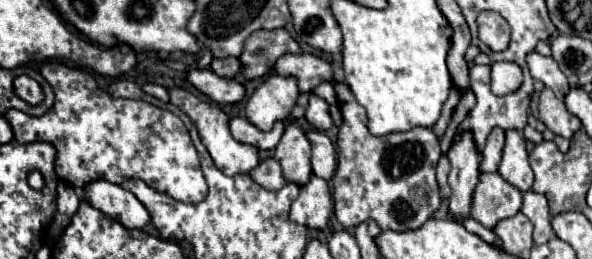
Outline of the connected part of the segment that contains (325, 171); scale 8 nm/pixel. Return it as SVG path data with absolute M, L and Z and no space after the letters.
M307 131L307 139L311 141L313 153L311 153L311 167L313 173L325 181L329 181L335 173L337 167L337 157L335 157L335 147L331 139L323 131Z

